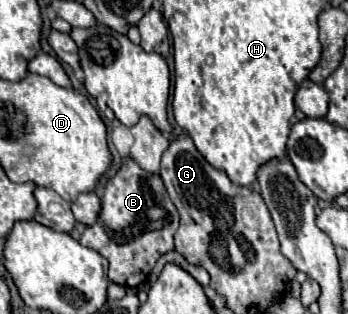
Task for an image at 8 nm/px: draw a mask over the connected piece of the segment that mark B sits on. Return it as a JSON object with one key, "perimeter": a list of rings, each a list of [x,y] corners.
{"perimeter":[[[122,161],[118,173],[106,181],[100,219],[86,227],[80,243],[108,259],[108,277],[122,287],[142,285],[156,261],[174,249],[178,211],[158,175],[144,171],[136,161]]]}

